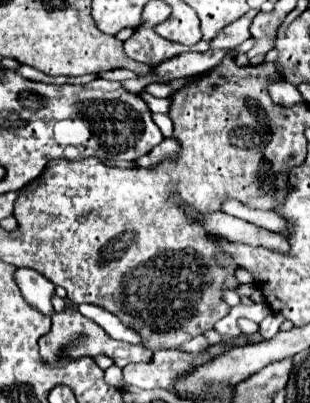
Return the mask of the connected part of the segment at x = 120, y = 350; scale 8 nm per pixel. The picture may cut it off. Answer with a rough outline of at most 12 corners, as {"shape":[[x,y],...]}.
{"shape":[[76,307],[54,313],[40,357],[50,367],[96,355],[118,367],[150,361]]}

